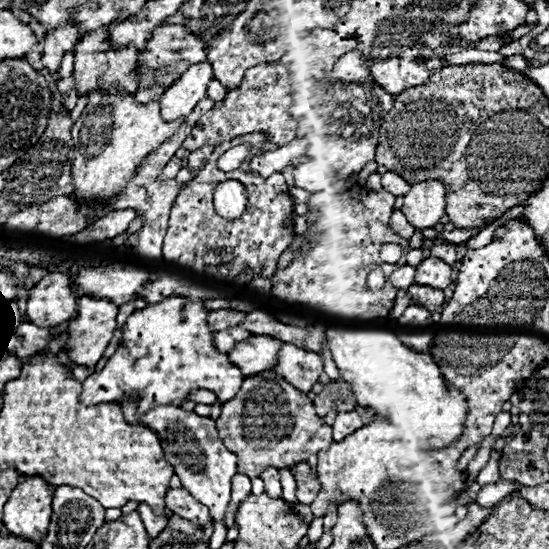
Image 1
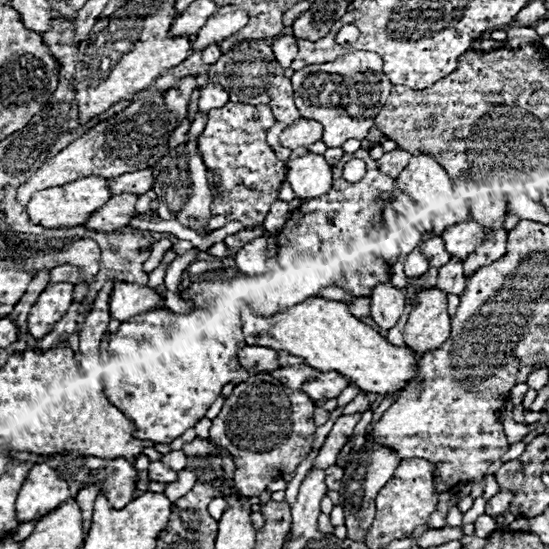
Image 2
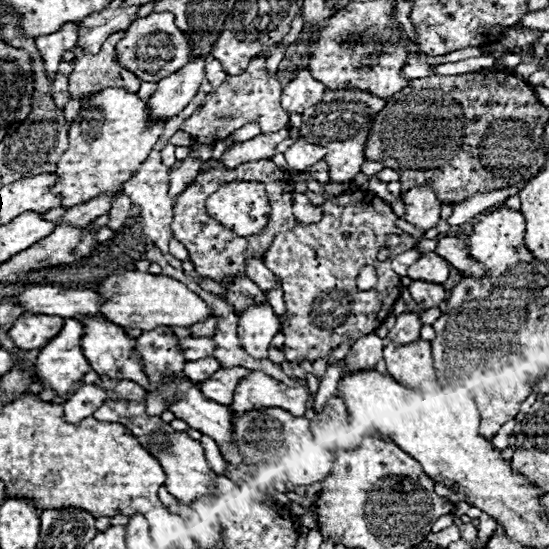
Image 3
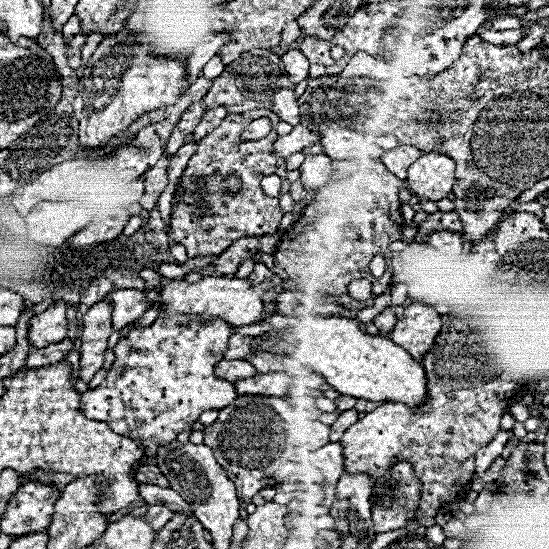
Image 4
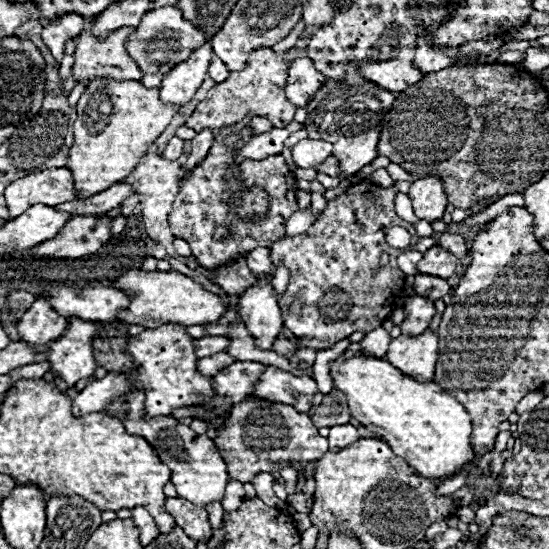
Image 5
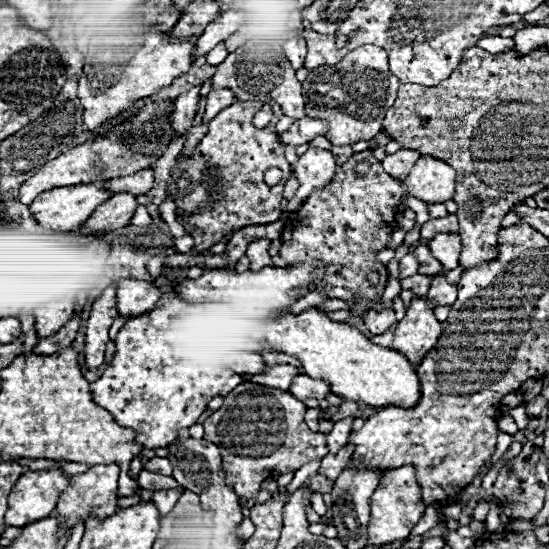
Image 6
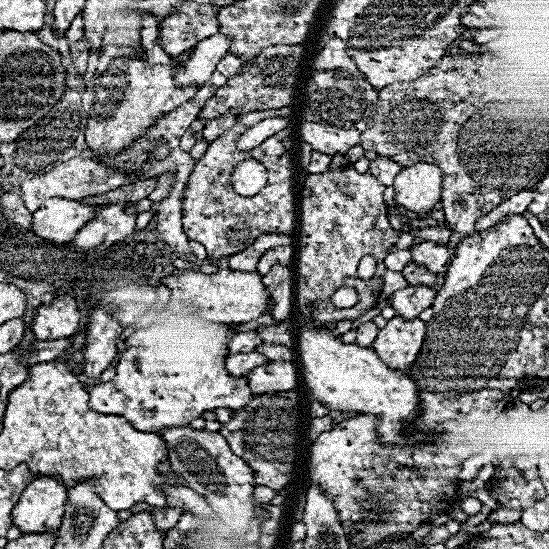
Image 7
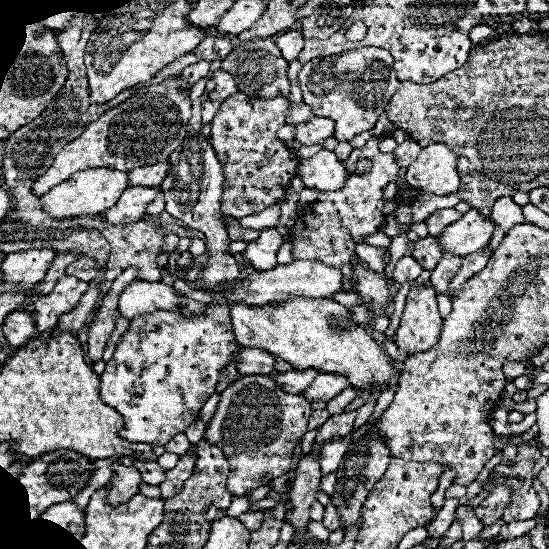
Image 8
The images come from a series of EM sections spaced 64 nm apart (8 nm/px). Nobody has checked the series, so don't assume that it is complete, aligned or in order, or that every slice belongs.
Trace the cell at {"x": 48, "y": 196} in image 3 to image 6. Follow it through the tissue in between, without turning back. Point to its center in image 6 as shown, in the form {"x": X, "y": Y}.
{"x": 133, "y": 146}

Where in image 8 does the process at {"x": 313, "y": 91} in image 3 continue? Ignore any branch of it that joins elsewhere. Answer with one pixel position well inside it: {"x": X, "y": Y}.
{"x": 291, "y": 43}

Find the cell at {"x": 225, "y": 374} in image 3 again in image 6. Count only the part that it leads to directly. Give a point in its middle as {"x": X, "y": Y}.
{"x": 279, "y": 376}

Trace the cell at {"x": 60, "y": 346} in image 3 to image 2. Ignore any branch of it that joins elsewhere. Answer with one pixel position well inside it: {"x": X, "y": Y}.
{"x": 95, "y": 328}

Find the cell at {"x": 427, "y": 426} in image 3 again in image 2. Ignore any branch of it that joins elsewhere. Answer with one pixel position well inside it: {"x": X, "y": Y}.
{"x": 322, "y": 331}

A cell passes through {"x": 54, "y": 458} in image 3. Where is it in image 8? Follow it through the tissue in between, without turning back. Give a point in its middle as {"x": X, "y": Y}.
{"x": 46, "y": 398}

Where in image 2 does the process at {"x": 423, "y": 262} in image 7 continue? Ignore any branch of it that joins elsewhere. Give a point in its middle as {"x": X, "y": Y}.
{"x": 459, "y": 241}

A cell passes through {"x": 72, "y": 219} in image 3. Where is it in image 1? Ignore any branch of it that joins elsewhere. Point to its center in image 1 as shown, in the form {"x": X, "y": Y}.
{"x": 115, "y": 222}

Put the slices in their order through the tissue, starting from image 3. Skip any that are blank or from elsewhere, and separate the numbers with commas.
3, 5, 1, 7, 4, 6, 2, 8

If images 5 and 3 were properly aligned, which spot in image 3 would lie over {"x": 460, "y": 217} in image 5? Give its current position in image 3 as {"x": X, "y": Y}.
{"x": 454, "y": 220}

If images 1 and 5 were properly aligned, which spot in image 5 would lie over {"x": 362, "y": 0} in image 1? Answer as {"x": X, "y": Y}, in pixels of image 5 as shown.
{"x": 365, "y": 0}

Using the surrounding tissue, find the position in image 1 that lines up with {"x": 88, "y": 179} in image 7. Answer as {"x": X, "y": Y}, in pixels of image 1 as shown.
{"x": 74, "y": 211}

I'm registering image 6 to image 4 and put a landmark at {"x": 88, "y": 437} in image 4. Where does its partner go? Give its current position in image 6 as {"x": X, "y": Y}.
{"x": 90, "y": 428}

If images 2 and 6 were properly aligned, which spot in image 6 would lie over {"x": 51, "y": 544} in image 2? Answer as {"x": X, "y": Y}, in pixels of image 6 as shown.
{"x": 43, "y": 548}

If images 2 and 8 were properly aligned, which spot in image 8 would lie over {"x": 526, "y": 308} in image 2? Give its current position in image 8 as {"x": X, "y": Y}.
{"x": 518, "y": 312}

